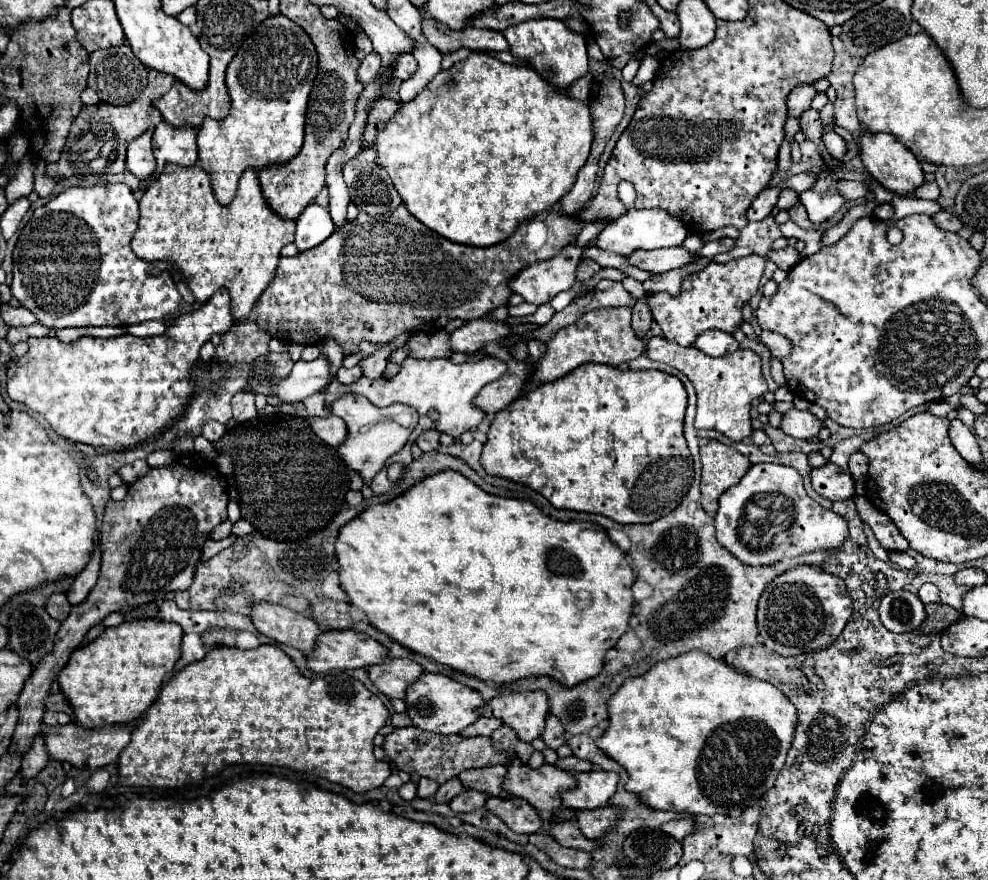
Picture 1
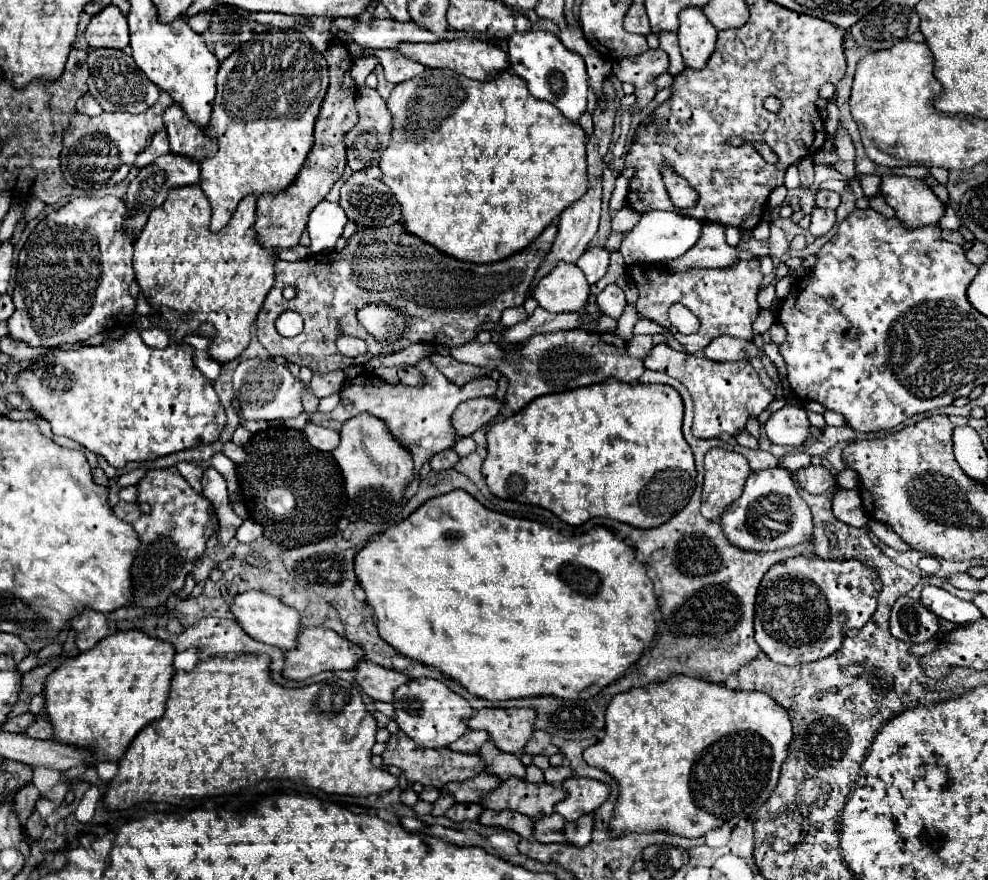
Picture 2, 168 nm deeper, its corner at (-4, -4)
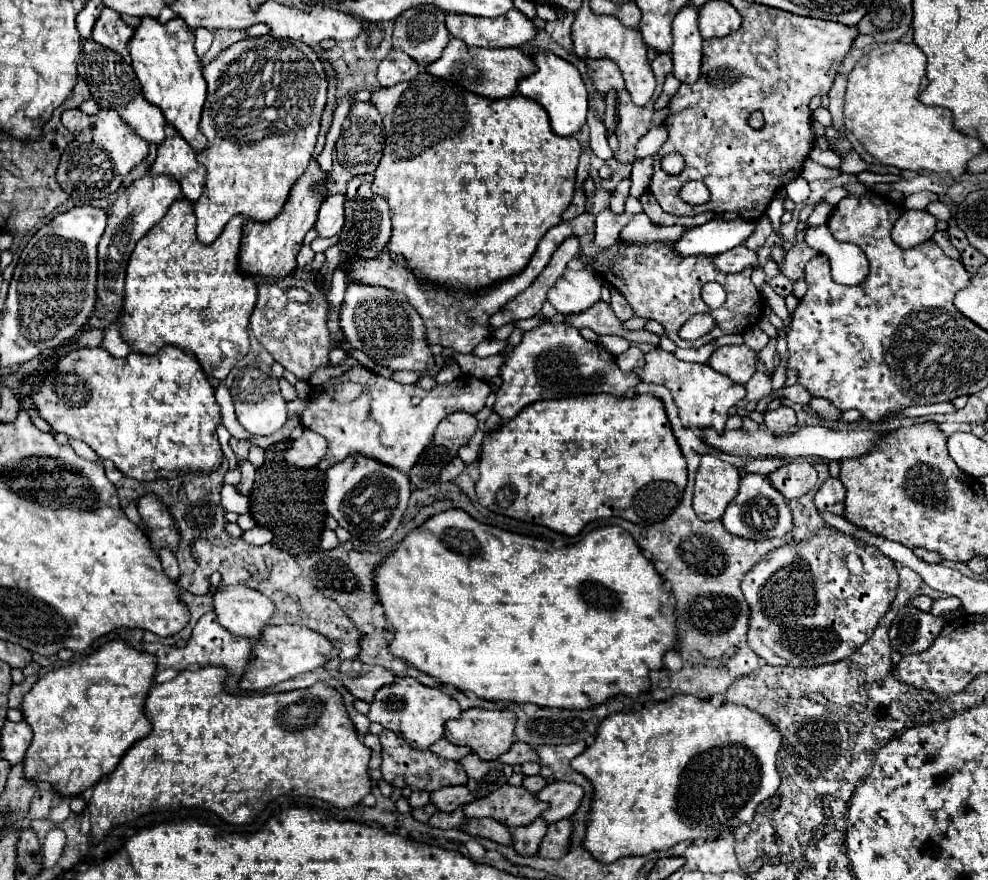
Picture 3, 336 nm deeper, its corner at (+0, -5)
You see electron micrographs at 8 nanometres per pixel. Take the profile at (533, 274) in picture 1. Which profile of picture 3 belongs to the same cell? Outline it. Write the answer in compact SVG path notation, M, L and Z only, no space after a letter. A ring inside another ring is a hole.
M566 268L564 274L554 282L548 290L548 302L560 312L580 312L600 300L600 276L588 270L570 270Z

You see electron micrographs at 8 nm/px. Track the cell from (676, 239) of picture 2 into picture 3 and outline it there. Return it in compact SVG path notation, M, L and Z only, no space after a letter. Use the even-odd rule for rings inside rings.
M714 218L702 226L686 228L680 240L668 244L682 258L696 254L716 256L726 250L732 250L734 246L740 246L742 242L746 242L746 238L752 232L754 232L754 222L744 222L742 218L730 222Z

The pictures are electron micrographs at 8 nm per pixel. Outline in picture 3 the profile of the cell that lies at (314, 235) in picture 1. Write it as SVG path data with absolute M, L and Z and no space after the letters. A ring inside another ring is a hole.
M330 194L324 198L320 212L318 212L318 220L316 220L316 230L318 236L330 238L330 236L338 236L344 224L344 196L342 194Z

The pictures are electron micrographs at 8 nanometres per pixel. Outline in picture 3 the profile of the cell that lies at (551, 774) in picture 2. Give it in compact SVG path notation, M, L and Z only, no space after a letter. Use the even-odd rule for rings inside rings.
M538 774L538 776L526 776L522 784L524 784L524 788L526 788L528 792L536 794L536 792L540 792L540 790L548 784L548 780L546 780L546 778L542 778L542 776Z

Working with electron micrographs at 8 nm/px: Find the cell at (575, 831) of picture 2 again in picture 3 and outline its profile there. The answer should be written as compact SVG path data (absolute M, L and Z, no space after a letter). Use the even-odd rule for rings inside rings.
M570 820L554 822L548 826L548 834L544 836L538 854L542 858L562 858L570 848L570 838L572 838L572 822Z

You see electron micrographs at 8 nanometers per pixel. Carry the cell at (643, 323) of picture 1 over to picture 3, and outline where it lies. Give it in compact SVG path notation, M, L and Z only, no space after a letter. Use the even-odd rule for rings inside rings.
M630 346L626 352L616 356L616 362L618 362L620 370L624 370L624 372L628 372L632 368L640 368L640 366L644 366L644 352L638 346Z

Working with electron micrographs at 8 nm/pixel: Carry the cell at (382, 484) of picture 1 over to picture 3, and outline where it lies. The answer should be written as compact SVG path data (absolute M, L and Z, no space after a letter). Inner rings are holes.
M352 368L344 372L340 378L326 382L322 388L324 390L314 398L310 398L310 402L302 412L304 428L322 434L328 440L328 452L318 462L322 470L330 468L334 462L344 460L348 454L364 454L368 458L376 458L388 466L394 466L396 470L410 472L420 454L432 442L436 426L440 424L442 418L446 418L456 410L476 414L486 406L486 398L490 394L488 382L468 374L462 374L448 384L436 386L432 392L424 392L414 384L412 386L398 384L366 368ZM346 380L362 384L362 394L348 404L340 404L334 398L334 386ZM412 396L420 398L418 406L410 404Z

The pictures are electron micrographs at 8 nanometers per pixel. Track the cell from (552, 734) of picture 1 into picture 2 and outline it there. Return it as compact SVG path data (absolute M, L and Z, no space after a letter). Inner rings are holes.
M534 731L532 737L530 737L530 741L526 743L526 747L522 749L522 753L532 755L532 757L534 757L534 755L546 755L546 757L556 755L556 753L558 753L558 747L552 745L550 739L552 739L552 737L550 737L548 733L544 733L544 731Z

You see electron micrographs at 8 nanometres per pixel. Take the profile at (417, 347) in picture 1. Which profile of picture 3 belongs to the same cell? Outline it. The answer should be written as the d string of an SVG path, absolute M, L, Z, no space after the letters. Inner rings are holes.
M546 322L530 332L524 332L520 344L516 344L510 352L502 352L502 356L502 386L496 392L494 412L504 420L514 418L524 406L538 400L600 392L624 396L640 382L636 372L622 372L616 366L614 356L602 344L584 340L576 328L554 322Z

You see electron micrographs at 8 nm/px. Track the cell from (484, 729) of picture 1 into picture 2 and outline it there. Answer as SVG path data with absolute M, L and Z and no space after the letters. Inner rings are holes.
M466 731L460 739L456 739L448 749L460 751L460 753L478 753L480 745L488 739L488 733L484 731Z

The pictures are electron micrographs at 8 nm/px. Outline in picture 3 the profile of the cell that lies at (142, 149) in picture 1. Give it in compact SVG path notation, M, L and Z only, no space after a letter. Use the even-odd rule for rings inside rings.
M86 40L82 46L82 64L84 64L84 76L86 82L90 86L90 94L92 100L98 102L100 108L108 108L114 110L122 116L122 120L146 142L152 142L156 146L160 146L160 142L164 142L164 114L158 106L150 104L142 90L140 90L140 82L132 70L132 66L116 52L96 44L94 40Z

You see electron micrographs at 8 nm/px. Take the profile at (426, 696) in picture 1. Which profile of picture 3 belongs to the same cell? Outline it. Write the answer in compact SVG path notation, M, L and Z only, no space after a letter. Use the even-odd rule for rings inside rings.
M398 678L392 686L384 686L376 692L368 718L372 722L382 724L384 728L392 730L400 738L404 738L416 750L428 750L434 742L442 740L446 730L444 722L450 718L460 718L462 710L454 698L444 694L438 688L428 688L414 678Z

